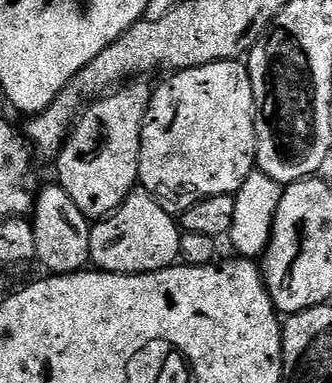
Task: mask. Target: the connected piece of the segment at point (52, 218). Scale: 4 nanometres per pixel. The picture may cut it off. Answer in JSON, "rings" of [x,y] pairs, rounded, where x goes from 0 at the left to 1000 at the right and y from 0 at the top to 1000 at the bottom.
{"rings":[[[157,478],[117,496],[108,509],[108,540],[90,559],[102,593],[102,645],[108,681],[133,689],[148,715],[202,718],[235,713],[268,700],[277,668],[271,666],[271,614],[277,587],[265,567],[235,551],[223,520],[199,509],[199,499],[178,478]]]}

